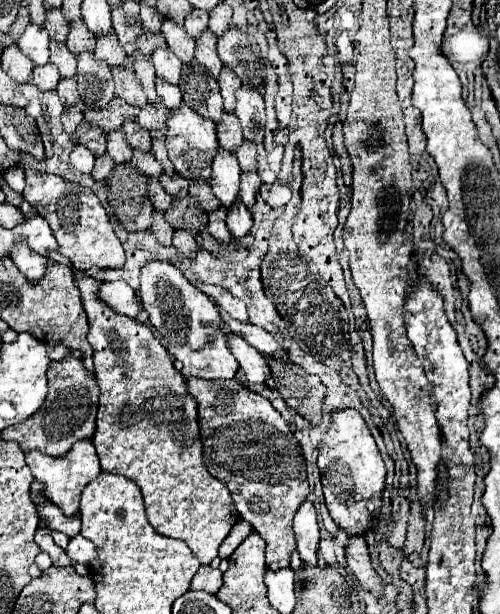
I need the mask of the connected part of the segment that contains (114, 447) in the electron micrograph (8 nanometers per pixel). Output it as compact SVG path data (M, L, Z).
M73 268L75 284L81 292L81 302L89 318L89 342L93 346L95 376L101 388L97 428L93 434L93 444L101 468L111 474L121 474L131 478L143 492L147 520L149 524L167 538L181 538L201 564L209 564L217 556L217 548L239 520L239 512L231 500L231 494L223 482L217 482L203 462L203 444L199 436L197 400L189 396L185 388L185 378L175 370L167 348L153 336L153 332L137 322L135 318L117 314L99 296L101 282L87 276L83 270Z

